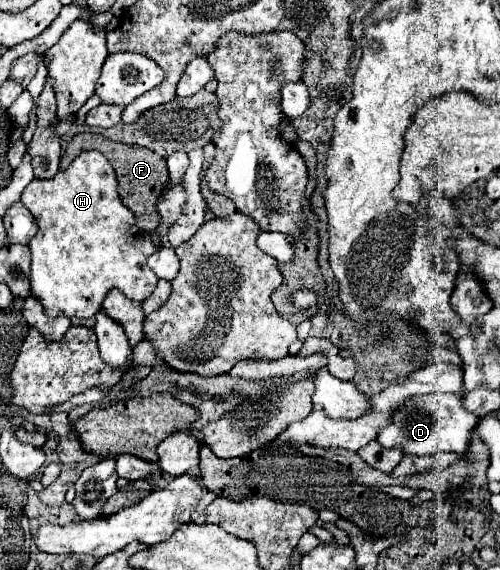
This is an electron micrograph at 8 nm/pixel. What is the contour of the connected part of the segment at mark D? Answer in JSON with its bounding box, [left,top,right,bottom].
[377,394,475,454]

